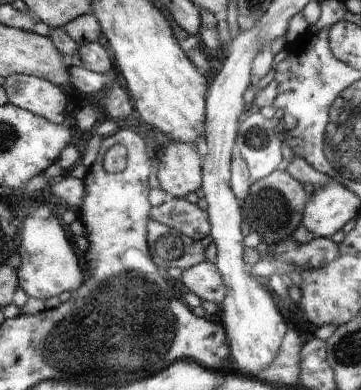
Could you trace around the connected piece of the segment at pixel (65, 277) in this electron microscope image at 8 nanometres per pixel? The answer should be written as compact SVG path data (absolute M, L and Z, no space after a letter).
M46 203L40 204L31 215L26 216L19 224L21 246L19 255L21 266L17 271L19 288L30 298L48 300L52 296L70 293L84 283L82 268L78 266L78 256L60 224L60 220L50 212Z

